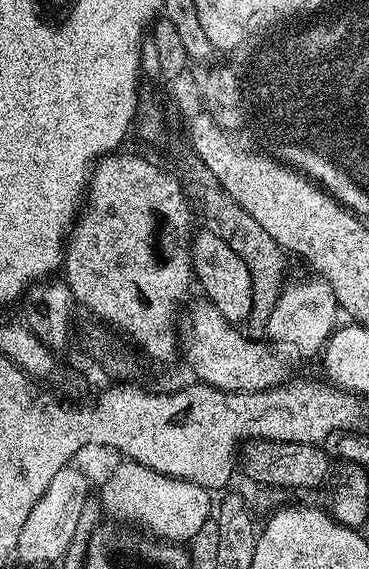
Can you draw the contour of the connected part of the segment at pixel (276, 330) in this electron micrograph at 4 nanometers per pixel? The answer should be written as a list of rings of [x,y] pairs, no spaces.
[[[318,276],[310,277],[303,278],[300,282],[288,281],[280,289],[269,312],[265,333],[272,343],[280,342],[307,358],[326,347],[328,338],[337,326],[335,317],[340,317],[341,314],[339,301],[333,296],[333,288],[329,288],[329,284]]]

